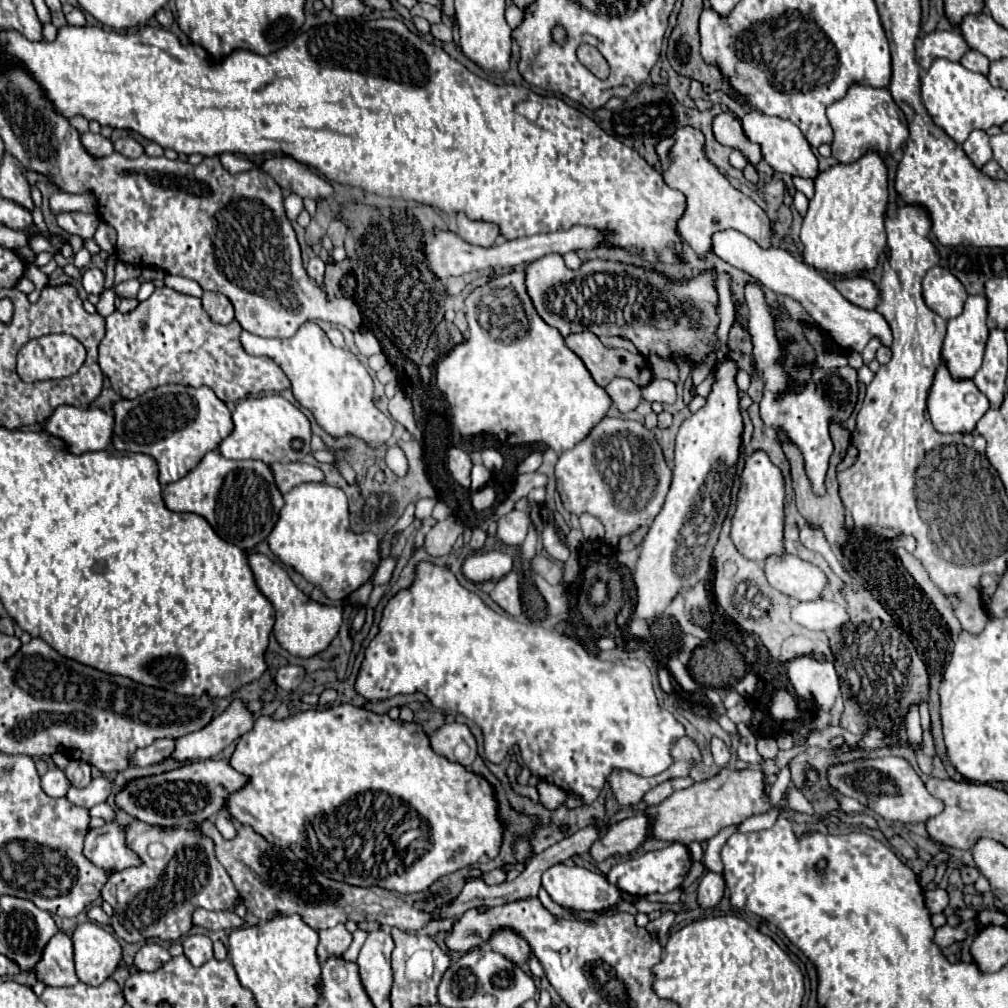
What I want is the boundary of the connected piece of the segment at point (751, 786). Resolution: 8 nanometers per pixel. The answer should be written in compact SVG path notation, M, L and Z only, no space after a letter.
M720 769L712 779L694 783L688 789L674 791L660 805L646 807L644 813L652 817L652 837L670 843L708 841L724 827L738 825L752 815L762 815L772 809L772 801L766 795L766 775L760 769Z

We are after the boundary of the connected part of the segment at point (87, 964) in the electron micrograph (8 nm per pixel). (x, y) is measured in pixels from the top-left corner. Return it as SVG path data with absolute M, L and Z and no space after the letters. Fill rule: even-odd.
M96 923L80 925L74 935L76 975L86 985L100 985L110 979L122 961L122 947L114 935L106 933Z

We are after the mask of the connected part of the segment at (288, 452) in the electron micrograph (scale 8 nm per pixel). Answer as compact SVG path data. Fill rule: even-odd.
M282 395L238 401L234 413L234 431L218 445L226 459L258 459L264 463L302 461L310 453L310 421Z

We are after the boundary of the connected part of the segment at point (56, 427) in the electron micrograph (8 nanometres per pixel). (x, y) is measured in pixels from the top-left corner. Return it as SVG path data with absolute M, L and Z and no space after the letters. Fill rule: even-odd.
M60 405L42 425L46 433L66 443L68 451L82 455L86 451L102 451L110 445L114 417L102 409L78 409Z

